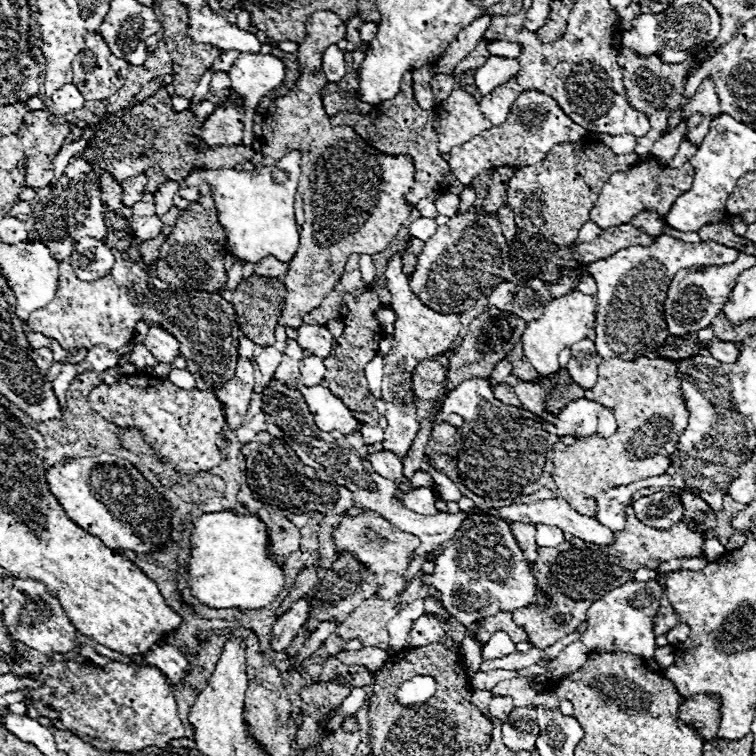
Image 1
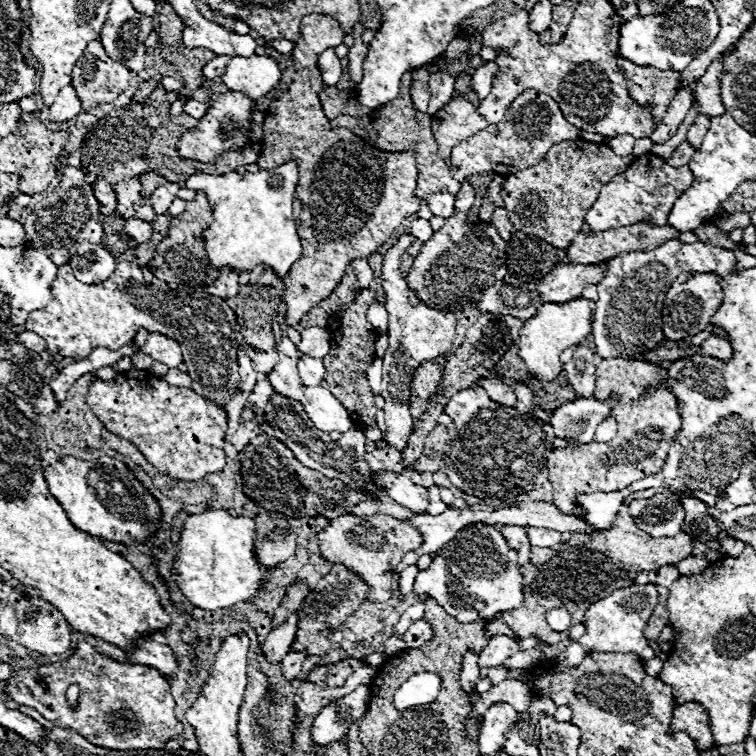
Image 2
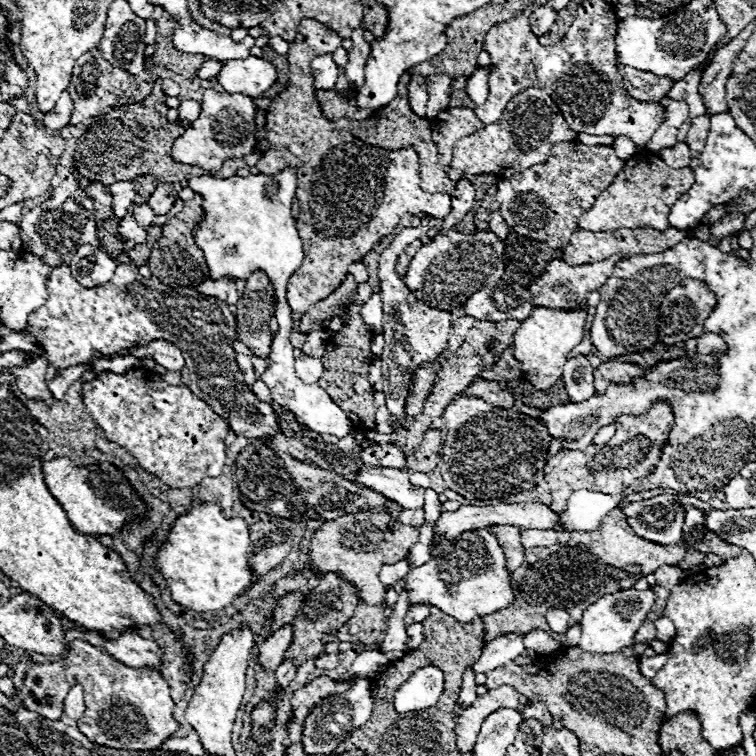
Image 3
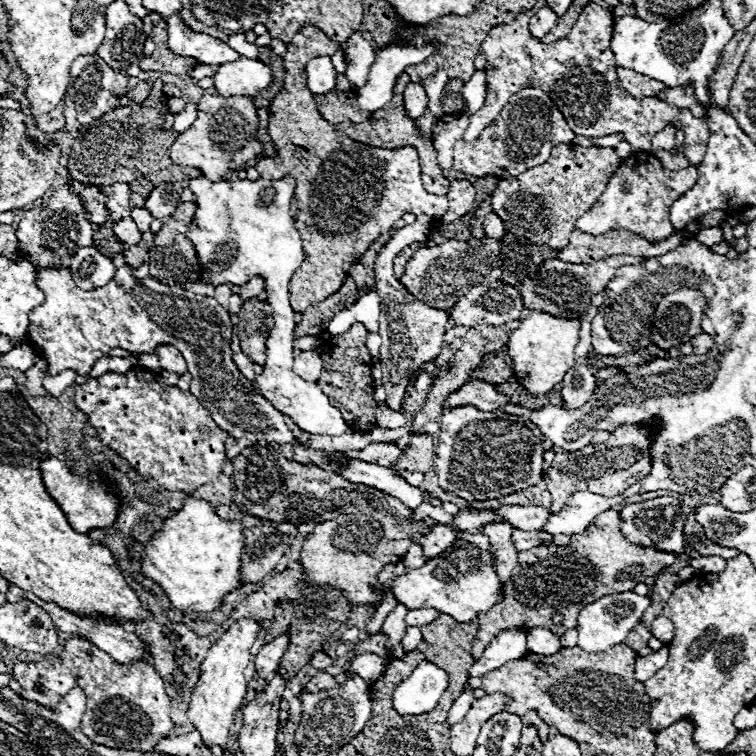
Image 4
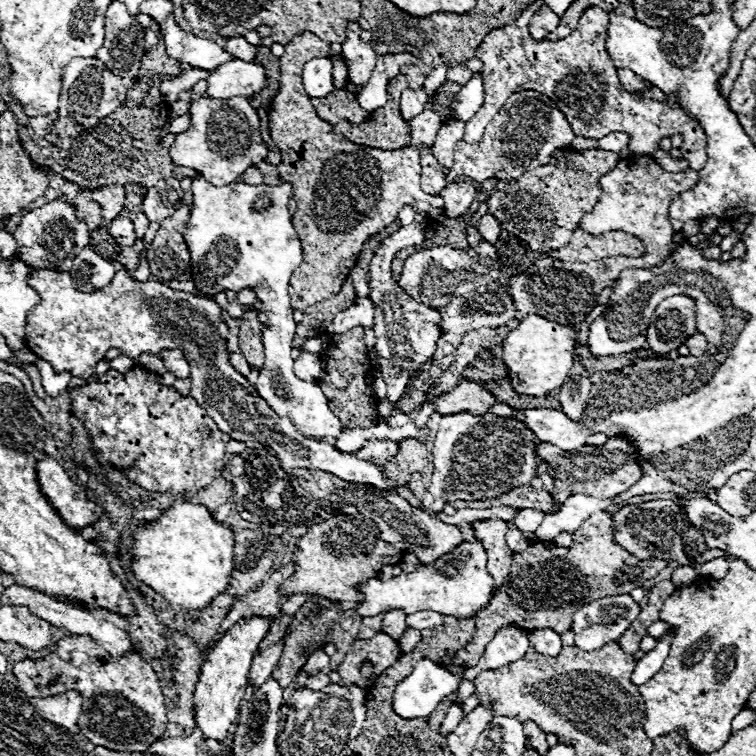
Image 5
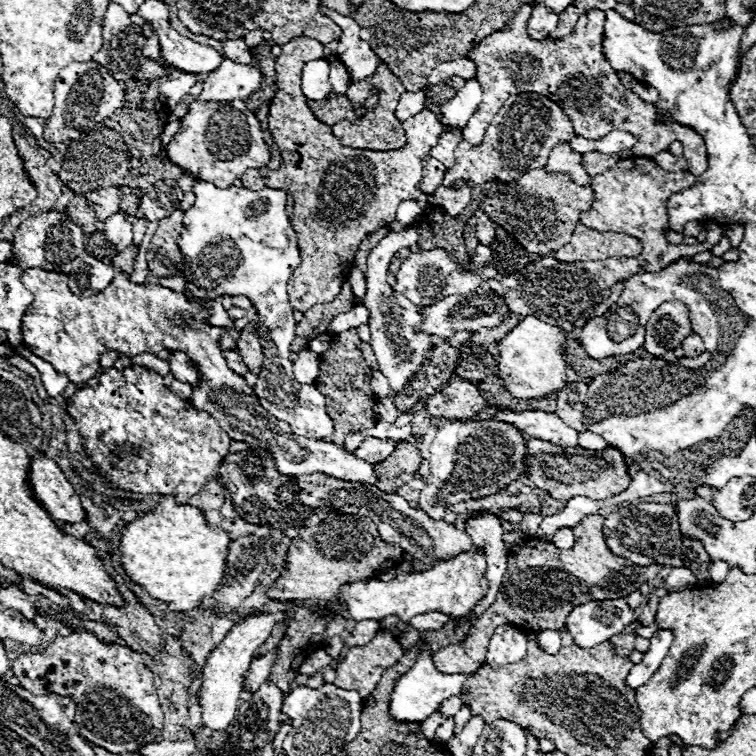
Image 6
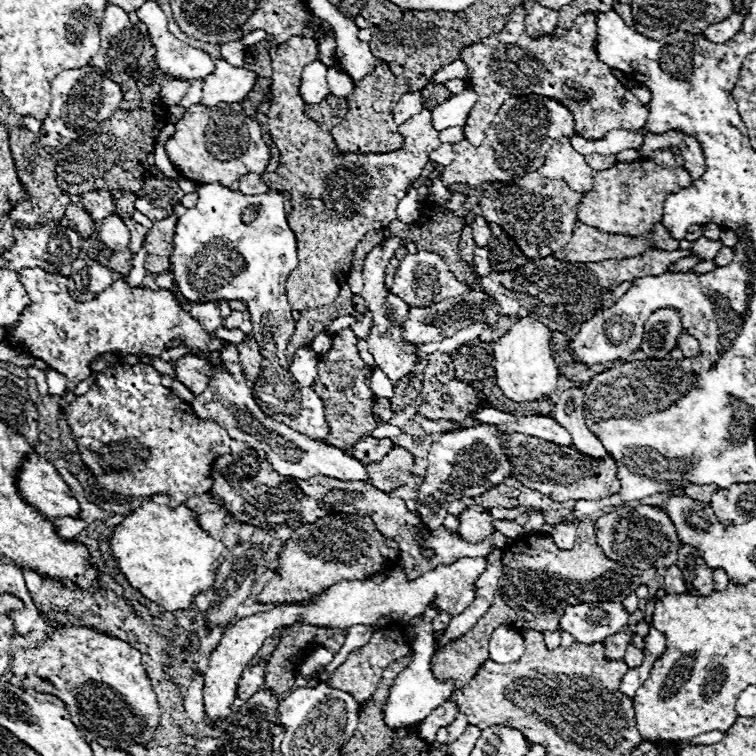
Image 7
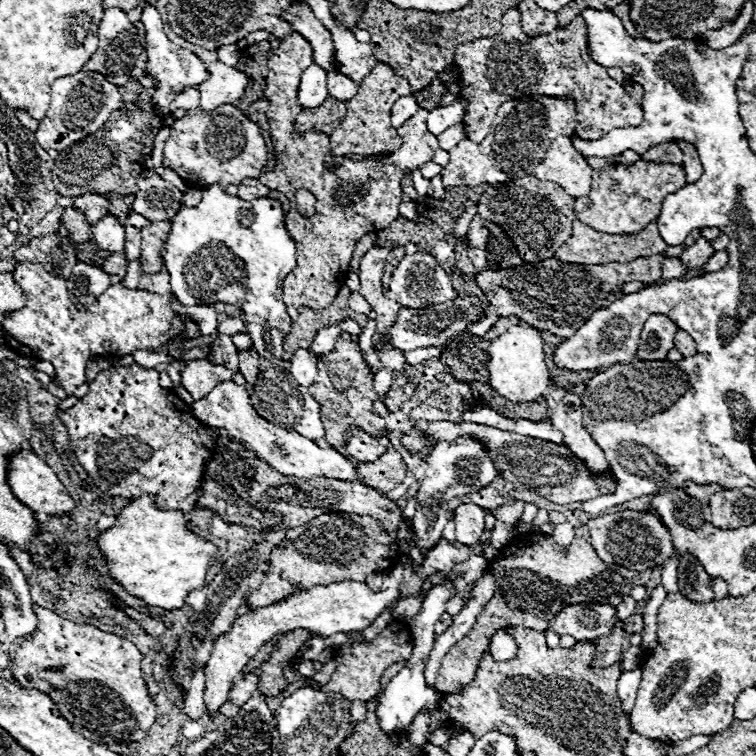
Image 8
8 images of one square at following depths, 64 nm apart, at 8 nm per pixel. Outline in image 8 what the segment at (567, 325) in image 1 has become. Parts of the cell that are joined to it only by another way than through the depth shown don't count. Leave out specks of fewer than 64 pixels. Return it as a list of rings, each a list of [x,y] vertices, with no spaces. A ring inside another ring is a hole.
[[[526,322],[510,326],[500,338],[488,344],[488,372],[490,372],[490,386],[504,398],[514,402],[528,402],[538,400],[546,390],[550,390],[550,370],[546,364],[544,354],[544,340],[542,332]]]

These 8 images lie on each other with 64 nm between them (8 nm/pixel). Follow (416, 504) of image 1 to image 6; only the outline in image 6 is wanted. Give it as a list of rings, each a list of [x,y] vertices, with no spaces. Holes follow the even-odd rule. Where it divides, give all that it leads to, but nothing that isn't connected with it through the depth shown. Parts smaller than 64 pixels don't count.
[[[28,268],[28,270],[24,270],[22,280],[24,280],[24,286],[34,294],[34,302],[30,304],[30,308],[26,310],[26,314],[22,318],[24,344],[28,346],[28,350],[32,354],[50,362],[56,372],[66,374],[70,378],[70,382],[80,384],[80,382],[88,382],[90,378],[94,378],[98,374],[98,368],[92,368],[92,366],[98,366],[100,356],[106,350],[116,350],[118,354],[124,354],[128,358],[134,358],[142,352],[158,354],[160,350],[182,350],[188,354],[188,358],[196,364],[196,370],[200,372],[198,386],[192,388],[192,398],[190,398],[192,404],[198,410],[206,410],[220,424],[220,428],[224,428],[224,432],[228,432],[228,436],[232,440],[248,442],[252,446],[260,446],[266,452],[270,452],[276,462],[276,468],[282,474],[300,476],[300,474],[324,472],[324,474],[336,476],[340,480],[356,480],[362,484],[378,482],[378,476],[376,476],[372,464],[356,458],[354,454],[350,454],[344,448],[338,448],[332,442],[298,436],[292,432],[288,422],[276,420],[274,416],[270,416],[270,412],[260,406],[260,402],[254,394],[254,388],[250,388],[246,384],[244,376],[240,376],[228,368],[226,358],[222,356],[222,348],[220,348],[220,338],[222,338],[224,328],[210,326],[208,310],[196,306],[192,296],[174,292],[160,284],[134,284],[128,280],[128,274],[124,274],[124,272],[118,272],[108,288],[104,288],[102,292],[98,292],[94,296],[86,296],[86,298],[72,294],[72,290],[68,288],[68,274],[48,272],[48,270],[40,270],[40,268]]]

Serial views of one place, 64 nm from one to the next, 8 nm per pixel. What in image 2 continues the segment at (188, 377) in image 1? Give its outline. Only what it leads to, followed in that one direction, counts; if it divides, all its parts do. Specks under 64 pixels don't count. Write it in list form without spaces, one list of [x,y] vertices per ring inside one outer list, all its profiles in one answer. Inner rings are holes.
[[[168,370],[168,374],[166,376],[162,376],[162,380],[166,380],[168,384],[172,384],[172,386],[180,386],[180,388],[190,388],[192,384],[192,380],[190,380],[190,376],[186,374],[186,372],[182,372],[182,370]]]

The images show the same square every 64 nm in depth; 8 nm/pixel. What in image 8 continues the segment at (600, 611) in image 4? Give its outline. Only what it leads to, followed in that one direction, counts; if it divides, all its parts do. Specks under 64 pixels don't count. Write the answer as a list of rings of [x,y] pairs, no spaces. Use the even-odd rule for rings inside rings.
[[[572,604],[562,608],[550,622],[556,634],[570,634],[578,642],[592,642],[608,636],[614,630],[618,616],[616,606],[610,604]]]

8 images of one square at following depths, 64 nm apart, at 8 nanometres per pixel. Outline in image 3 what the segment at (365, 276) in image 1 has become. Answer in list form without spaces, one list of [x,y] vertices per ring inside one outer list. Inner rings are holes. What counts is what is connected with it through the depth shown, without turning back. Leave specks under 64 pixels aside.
[[[354,262],[354,264],[350,264],[348,272],[356,278],[356,282],[358,282],[358,284],[368,282],[368,268],[366,268],[362,262]]]

